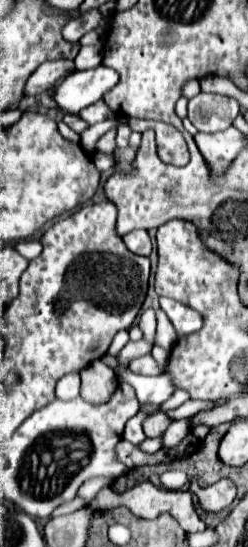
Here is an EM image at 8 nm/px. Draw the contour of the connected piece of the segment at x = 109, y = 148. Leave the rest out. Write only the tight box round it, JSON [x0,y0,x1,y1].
[97,129,115,155]

